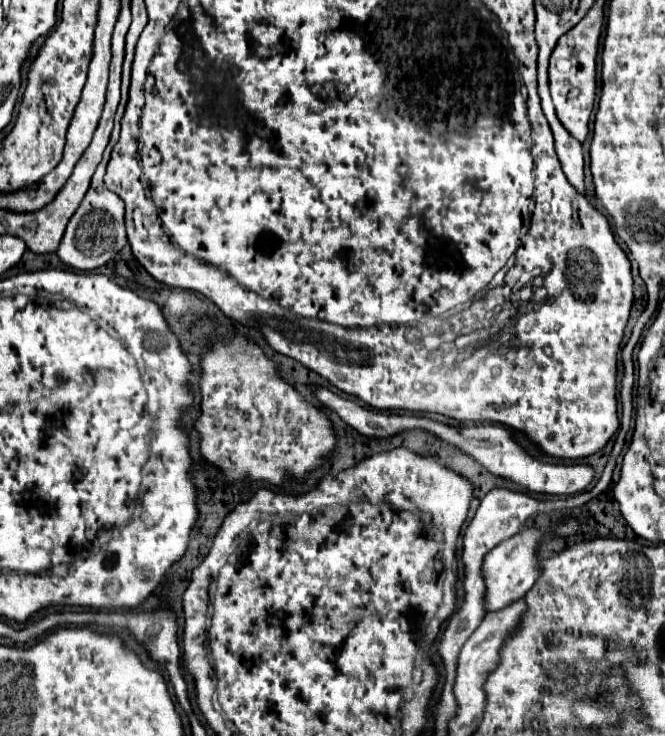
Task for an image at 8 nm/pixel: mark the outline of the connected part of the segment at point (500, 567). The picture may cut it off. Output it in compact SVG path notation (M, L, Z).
M530 528L530 530L524 530L516 536L512 536L510 540L498 544L494 550L490 550L486 556L484 556L484 562L482 562L482 576L484 576L484 582L486 582L486 594L484 594L484 612L490 614L490 612L498 612L510 604L514 604L516 600L524 598L526 592L534 586L536 582L536 576L540 574L536 568L538 564L538 558L536 558L536 548L538 544L542 542L542 534L536 530L536 528Z

